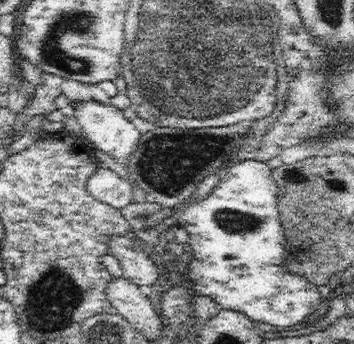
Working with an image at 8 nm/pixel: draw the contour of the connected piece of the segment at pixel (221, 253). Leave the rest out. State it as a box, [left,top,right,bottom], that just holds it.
[177,159,324,328]

